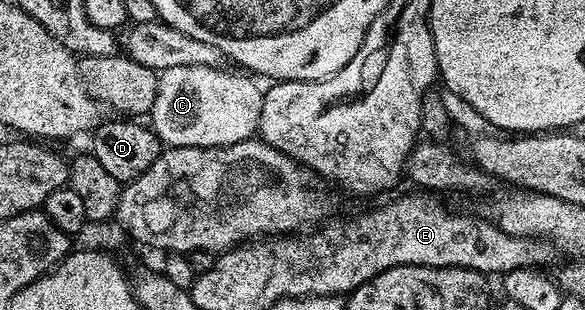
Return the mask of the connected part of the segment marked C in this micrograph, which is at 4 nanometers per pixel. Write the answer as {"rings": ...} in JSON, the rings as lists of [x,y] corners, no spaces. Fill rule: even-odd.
{"rings":[[[182,64],[180,68],[159,71],[158,96],[154,96],[150,125],[165,147],[229,146],[245,142],[259,131],[264,99],[261,83],[228,69]]]}

